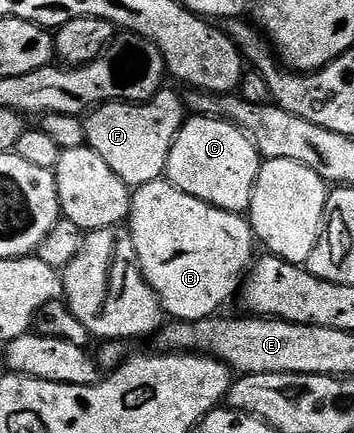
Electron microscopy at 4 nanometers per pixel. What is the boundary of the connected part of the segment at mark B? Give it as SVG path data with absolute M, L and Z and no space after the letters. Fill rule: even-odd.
M160 179L153 183L145 183L138 186L131 194L131 215L129 218L129 228L131 230L131 238L133 239L133 247L137 251L137 259L141 271L145 275L145 279L149 283L149 287L153 287L155 294L159 296L159 302L163 304L164 314L168 318L175 317L176 322L180 321L203 321L206 317L216 316L220 312L219 308L230 299L231 296L238 294L241 289L243 278L247 275L247 270L251 268L256 260L257 242L255 233L251 230L251 222L242 213L230 213L224 209L213 207L209 203L205 203L201 199L193 199L193 195L185 195L185 191L181 191L176 185L172 185L166 179Z

